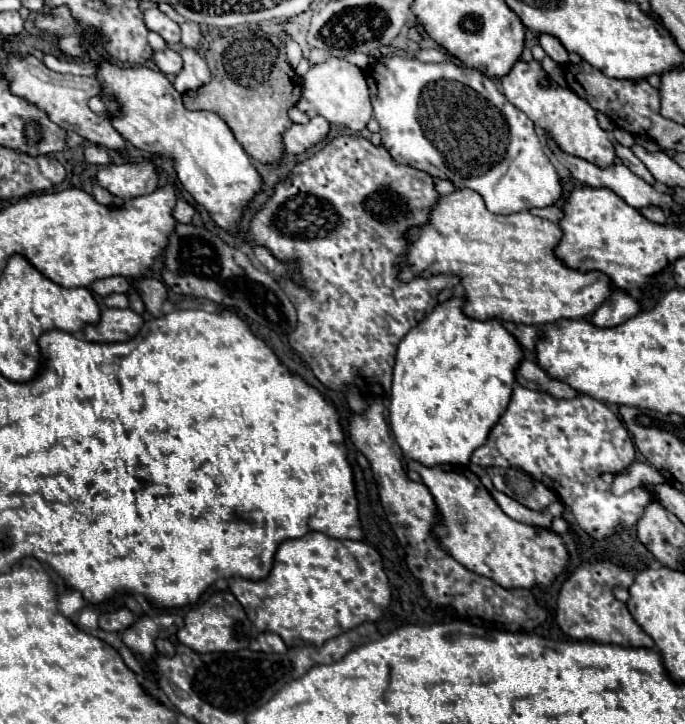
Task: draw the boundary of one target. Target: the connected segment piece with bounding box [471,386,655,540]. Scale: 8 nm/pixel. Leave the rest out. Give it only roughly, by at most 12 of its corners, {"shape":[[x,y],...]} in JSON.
{"shape":[[513,388],[471,456],[523,468],[583,532],[633,528],[655,494],[611,492],[633,440],[609,406]]}

